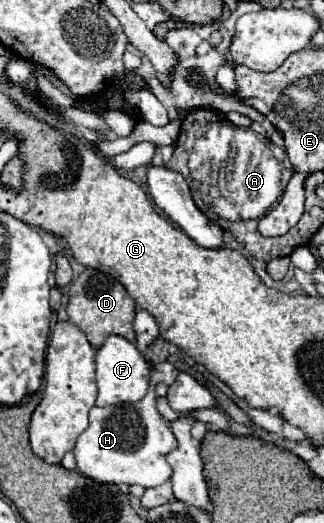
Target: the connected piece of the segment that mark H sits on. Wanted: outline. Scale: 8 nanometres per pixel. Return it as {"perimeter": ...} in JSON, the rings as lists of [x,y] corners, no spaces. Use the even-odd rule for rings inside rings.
{"perimeter":[[[155,387],[137,403],[121,403],[111,407],[93,407],[89,427],[79,435],[75,459],[79,473],[99,483],[127,483],[141,487],[157,487],[171,477],[165,455],[177,447],[167,421],[155,409]]]}

